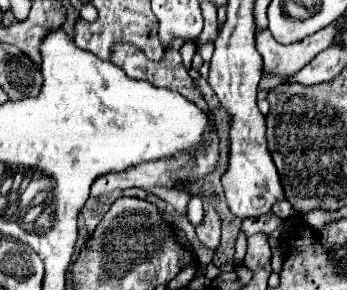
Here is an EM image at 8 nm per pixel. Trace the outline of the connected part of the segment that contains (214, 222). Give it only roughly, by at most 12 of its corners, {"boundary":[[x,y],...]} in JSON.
{"boundary":[[204,199],[202,225],[196,235],[208,249],[220,247],[220,217]]}

